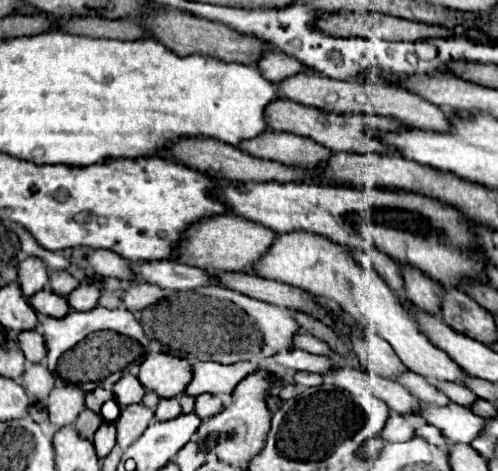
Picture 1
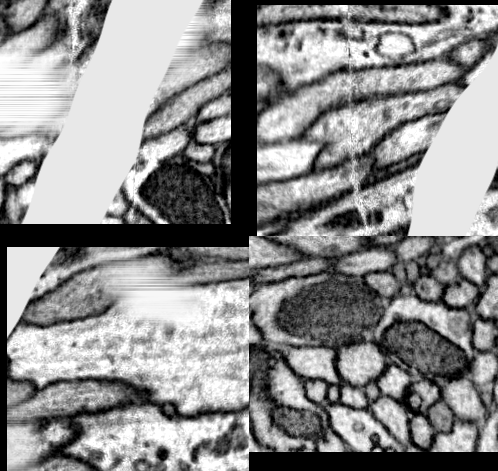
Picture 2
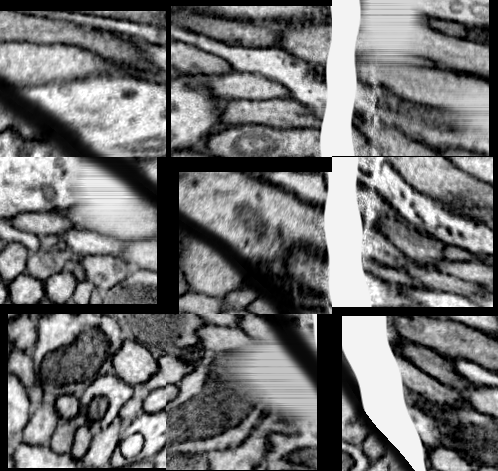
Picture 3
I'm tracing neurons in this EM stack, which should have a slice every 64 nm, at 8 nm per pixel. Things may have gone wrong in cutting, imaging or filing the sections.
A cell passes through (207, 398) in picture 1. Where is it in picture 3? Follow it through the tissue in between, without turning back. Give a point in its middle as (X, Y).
(167, 393)

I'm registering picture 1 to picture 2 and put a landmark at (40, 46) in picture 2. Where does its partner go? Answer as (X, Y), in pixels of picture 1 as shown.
(400, 315)

